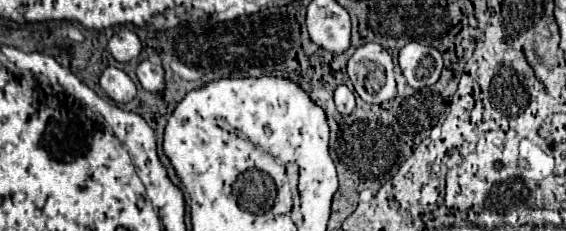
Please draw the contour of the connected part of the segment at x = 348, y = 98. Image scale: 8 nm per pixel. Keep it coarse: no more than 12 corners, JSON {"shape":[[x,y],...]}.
{"shape":[[348,86],[334,90],[336,110],[346,116],[354,110],[356,98]]}

